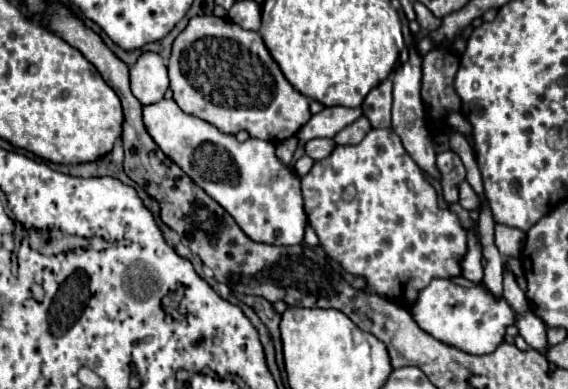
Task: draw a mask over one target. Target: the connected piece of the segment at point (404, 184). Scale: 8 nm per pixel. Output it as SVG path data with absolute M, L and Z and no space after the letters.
M372 128L356 146L336 146L330 156L314 162L312 170L302 176L300 182L304 210L322 248L348 272L366 276L366 292L386 296L388 300L410 308L418 290L422 290L432 278L452 278L460 274L458 262L466 250L466 234L458 228L456 216L442 216L436 202L436 190L408 156L400 136L390 128Z

